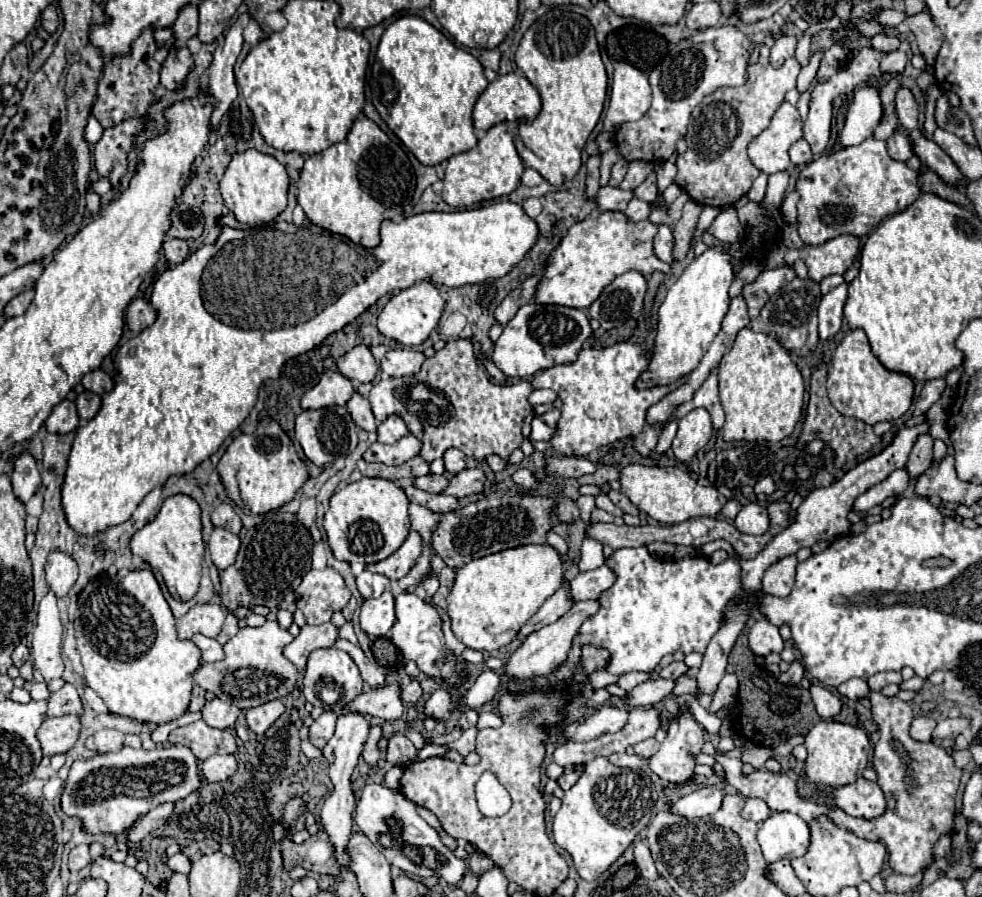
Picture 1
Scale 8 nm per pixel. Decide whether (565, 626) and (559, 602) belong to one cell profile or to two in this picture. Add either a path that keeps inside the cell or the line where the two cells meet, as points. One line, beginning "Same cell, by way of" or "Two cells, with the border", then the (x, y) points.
Two cells, with the border (524, 638), (553, 622), (557, 622), (561, 616), (569, 612), (576, 601)

